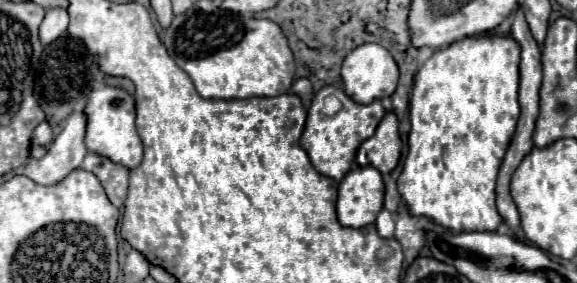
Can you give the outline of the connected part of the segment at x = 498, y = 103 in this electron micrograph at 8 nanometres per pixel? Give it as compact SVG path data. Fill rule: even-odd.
M474 35L474 37L464 37L460 41L450 43L448 47L442 47L438 51L434 51L434 55L422 65L422 69L416 75L416 83L412 89L412 97L410 97L410 137L408 137L408 155L404 161L404 169L398 177L398 193L402 195L404 203L408 205L410 215L424 215L428 219L432 219L436 225L442 225L446 229L454 229L458 231L494 231L498 229L504 219L496 209L496 177L498 177L498 169L500 163L504 159L504 153L510 145L510 139L516 131L516 123L520 117L520 105L518 105L518 63L520 63L520 45L516 45L516 41L512 37L492 37L492 35Z

